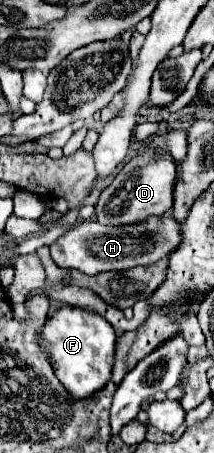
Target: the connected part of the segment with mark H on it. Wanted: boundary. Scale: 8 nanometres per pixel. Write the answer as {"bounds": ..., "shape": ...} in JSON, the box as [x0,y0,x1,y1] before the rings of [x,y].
{"bounds":[50,213,180,275],"shape":[[[170,213],[124,227],[106,227],[96,221],[84,221],[72,227],[70,233],[62,233],[50,245],[50,255],[62,269],[78,269],[86,275],[98,275],[102,271],[122,271],[136,265],[150,265],[162,257],[168,257],[180,245],[180,239],[180,223],[176,223]]]}

